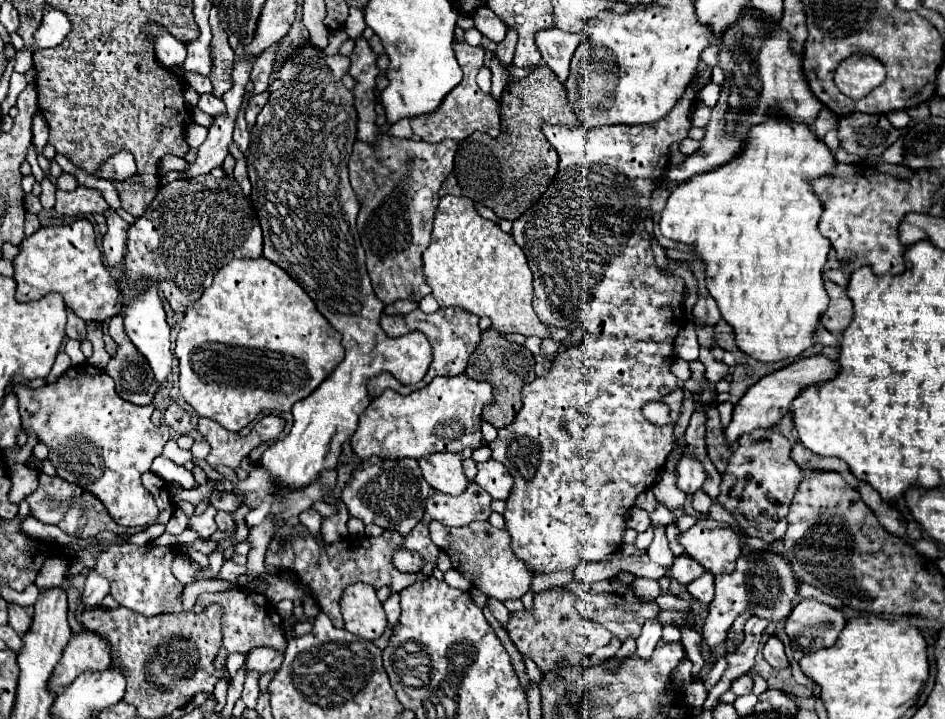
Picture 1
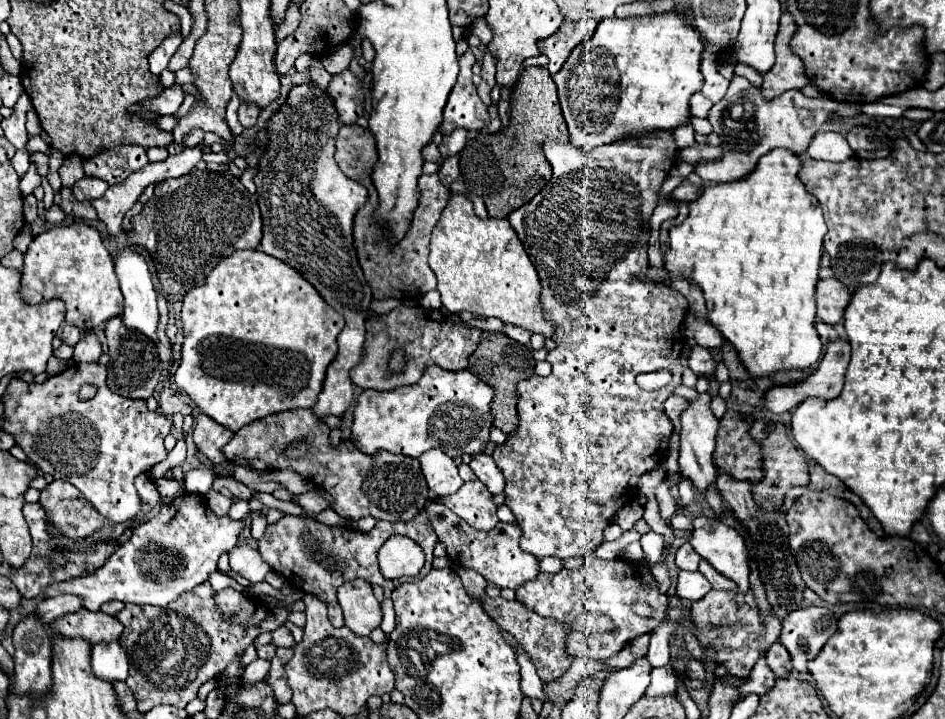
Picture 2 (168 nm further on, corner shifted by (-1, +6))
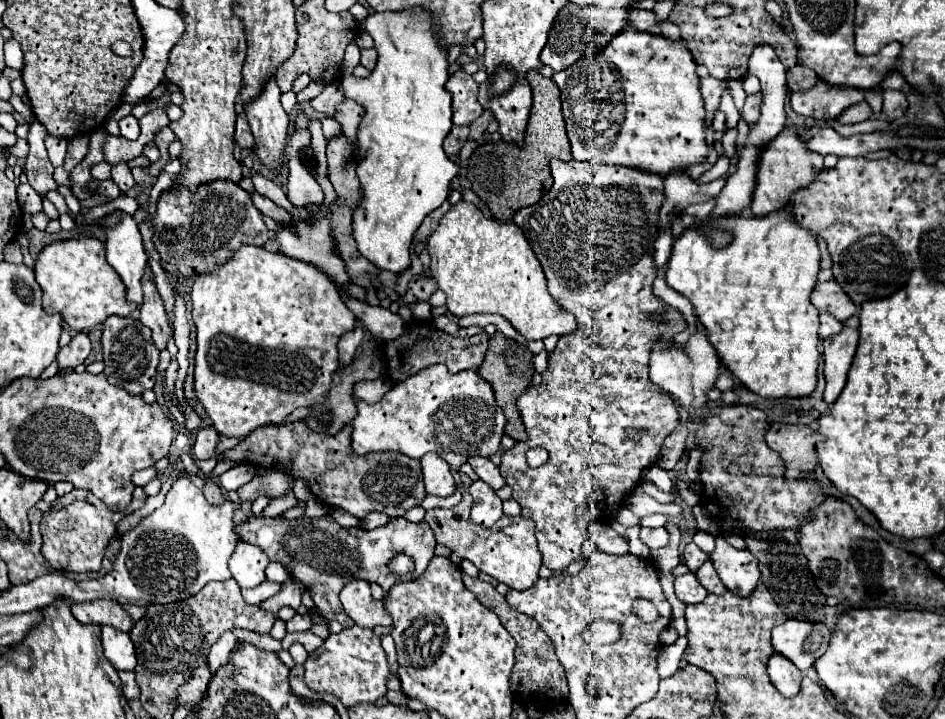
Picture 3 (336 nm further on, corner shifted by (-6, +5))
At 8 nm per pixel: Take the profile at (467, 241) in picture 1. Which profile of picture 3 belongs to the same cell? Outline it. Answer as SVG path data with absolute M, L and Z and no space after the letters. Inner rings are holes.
M458 201L430 235L428 251L432 255L432 277L446 293L446 307L452 315L498 313L528 341L550 335L562 337L576 329L576 319L548 293L542 267L514 223L500 223L486 217L476 205Z

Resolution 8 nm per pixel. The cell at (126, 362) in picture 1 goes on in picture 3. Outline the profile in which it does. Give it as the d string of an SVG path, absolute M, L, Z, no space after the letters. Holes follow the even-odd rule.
M118 315L108 317L104 321L102 347L104 347L104 365L106 365L104 373L112 385L122 387L130 395L142 395L144 391L154 389L160 351L154 345L152 331L144 327L136 317L118 317Z

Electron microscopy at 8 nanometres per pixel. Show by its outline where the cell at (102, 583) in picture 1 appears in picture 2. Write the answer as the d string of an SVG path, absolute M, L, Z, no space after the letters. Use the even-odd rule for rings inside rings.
M59 594L59 596L53 596L53 598L45 598L37 604L35 608L35 616L45 624L49 626L53 620L57 620L59 616L67 614L67 612L77 612L81 610L81 598L77 596L71 596L71 594Z

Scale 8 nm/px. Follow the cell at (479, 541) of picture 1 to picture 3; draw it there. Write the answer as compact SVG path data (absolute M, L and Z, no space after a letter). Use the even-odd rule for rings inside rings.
M466 489L460 491L462 491L462 501L458 505L450 509L426 511L426 521L432 527L436 541L452 549L452 553L456 553L460 559L472 561L482 573L492 575L500 583L506 583L510 589L520 589L520 591L530 589L538 581L538 571L542 567L542 555L536 547L536 537L534 537L534 523L524 517L504 515L490 529L472 527L468 517L472 497L468 495Z

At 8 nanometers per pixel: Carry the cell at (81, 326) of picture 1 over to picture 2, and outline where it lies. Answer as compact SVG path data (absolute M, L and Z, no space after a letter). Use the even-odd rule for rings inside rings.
M65 324L65 326L63 326L63 334L61 334L61 338L63 338L65 344L75 346L75 344L79 342L79 338L81 338L81 330L75 328L75 326L71 326L71 324Z

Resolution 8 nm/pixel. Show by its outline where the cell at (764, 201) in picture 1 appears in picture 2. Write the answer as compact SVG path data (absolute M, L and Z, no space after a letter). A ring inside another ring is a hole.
M771 150L759 160L759 166L743 180L717 184L705 188L705 192L699 196L699 200L689 202L689 216L669 230L669 250L665 254L665 270L673 276L687 278L693 286L701 288L705 306L707 306L707 320L721 332L721 336L731 342L739 354L741 364L757 378L771 376L775 372L787 372L787 370L809 370L821 356L821 342L815 330L815 284L819 280L819 262L823 252L823 236L827 234L827 226L823 220L823 212L819 210L819 202L815 202L815 196L811 196L801 180L797 178L797 172L801 168L801 160L791 154L789 150Z

